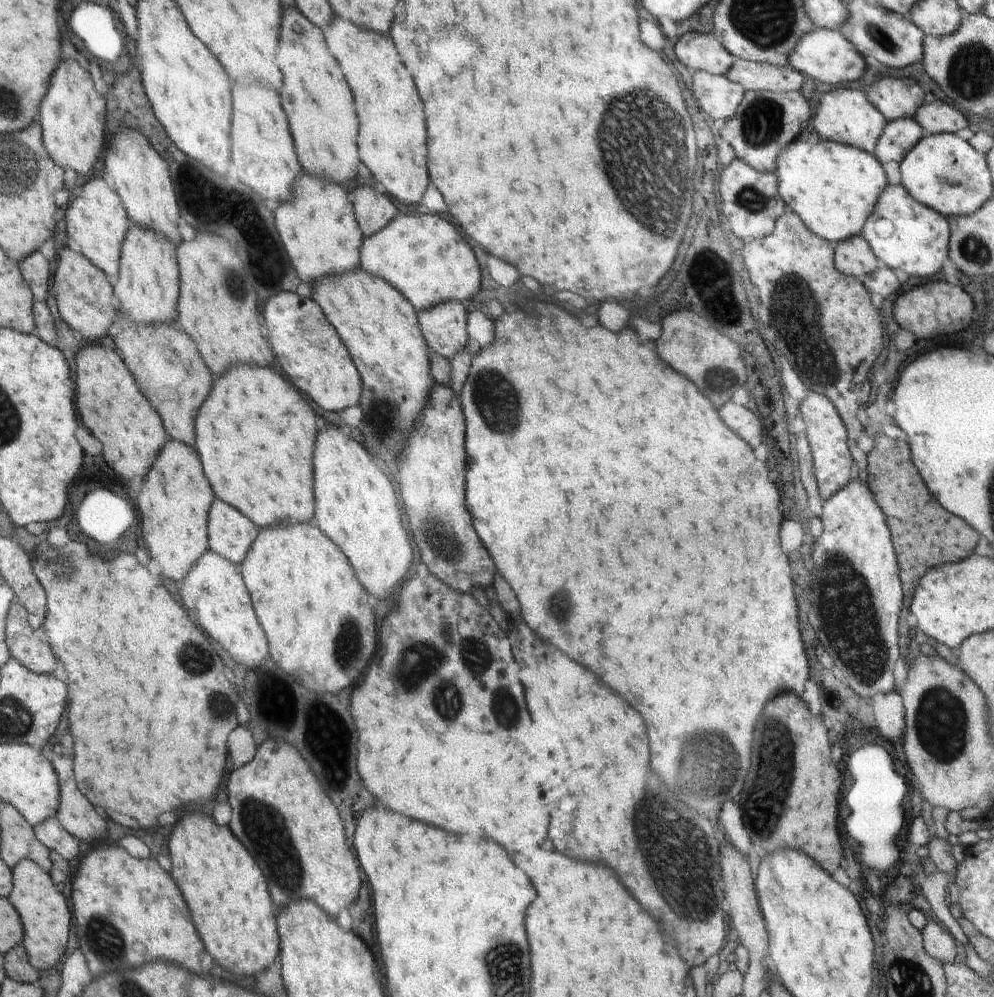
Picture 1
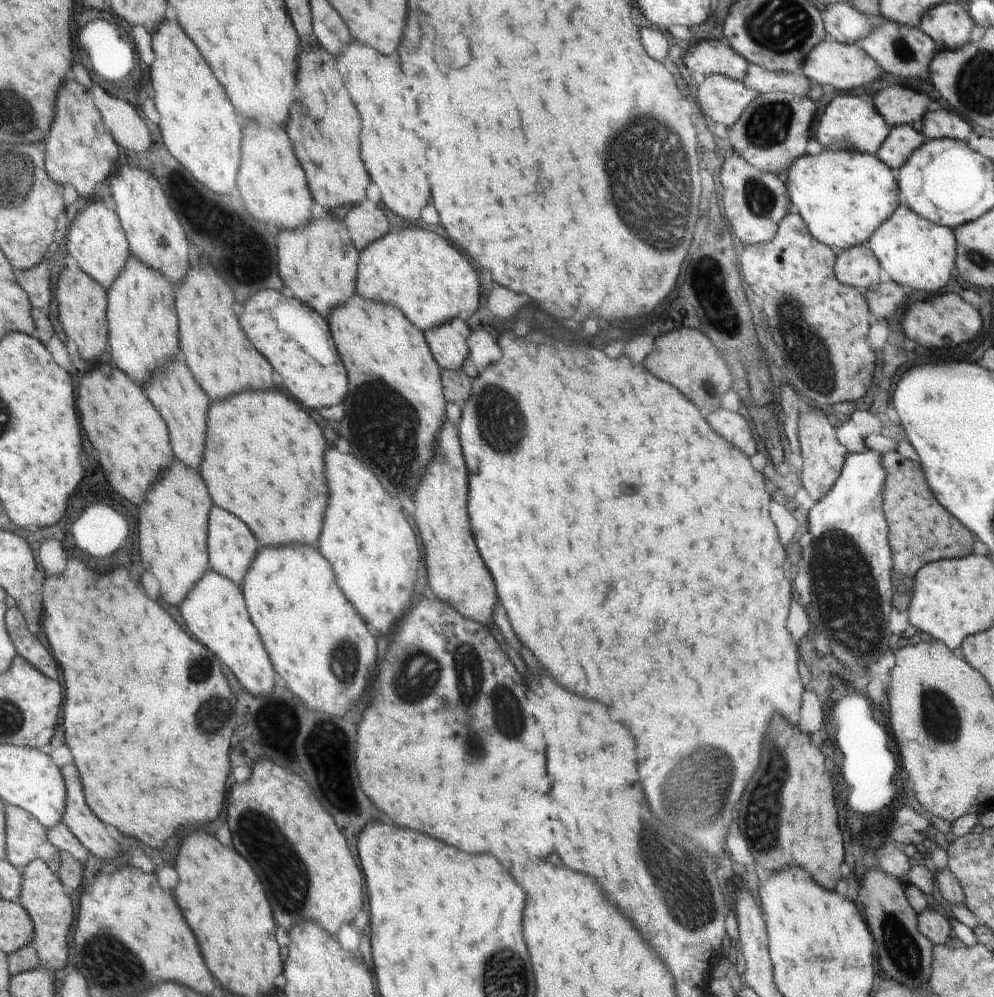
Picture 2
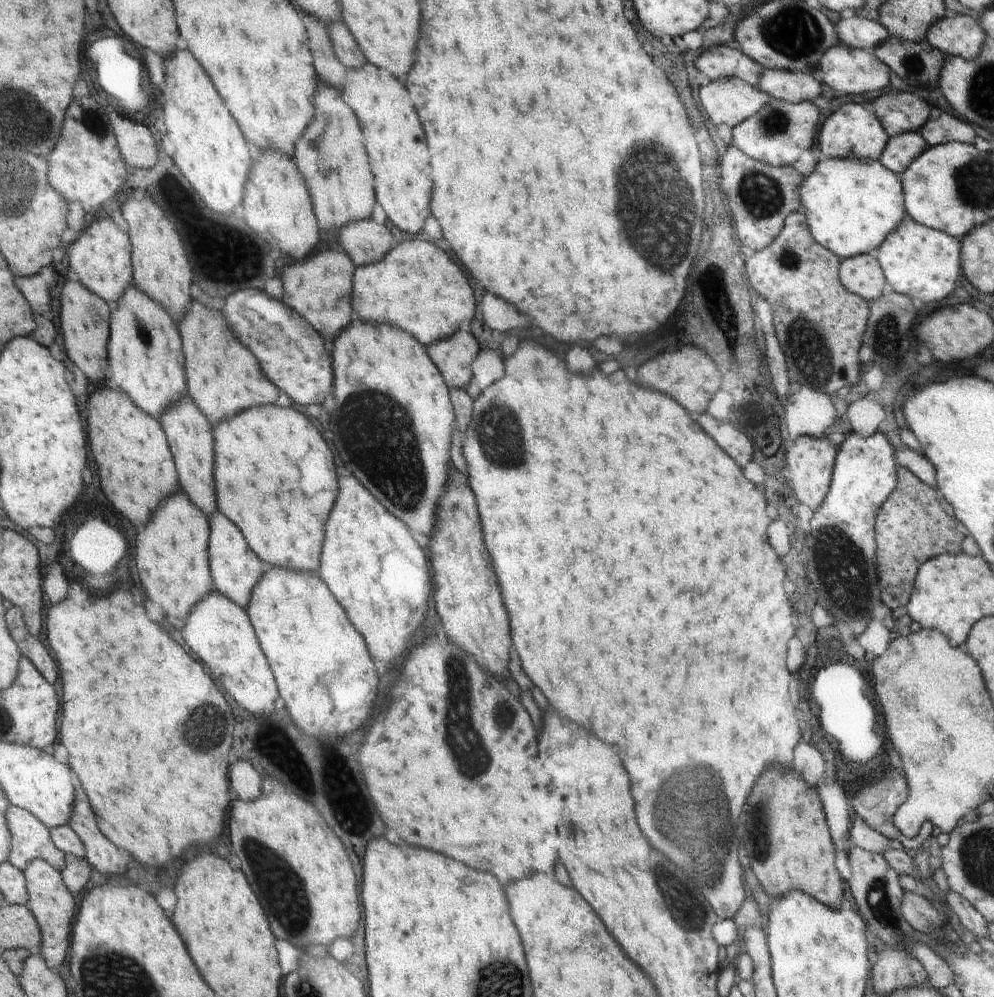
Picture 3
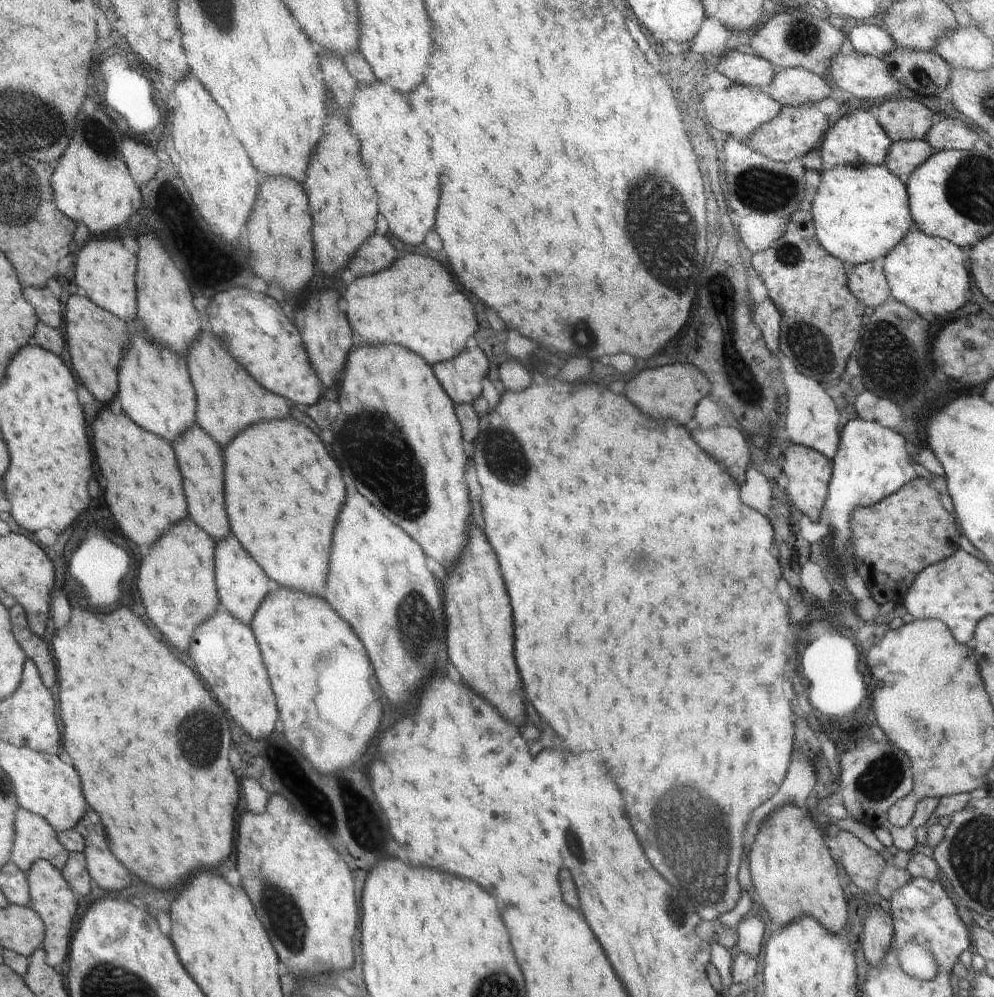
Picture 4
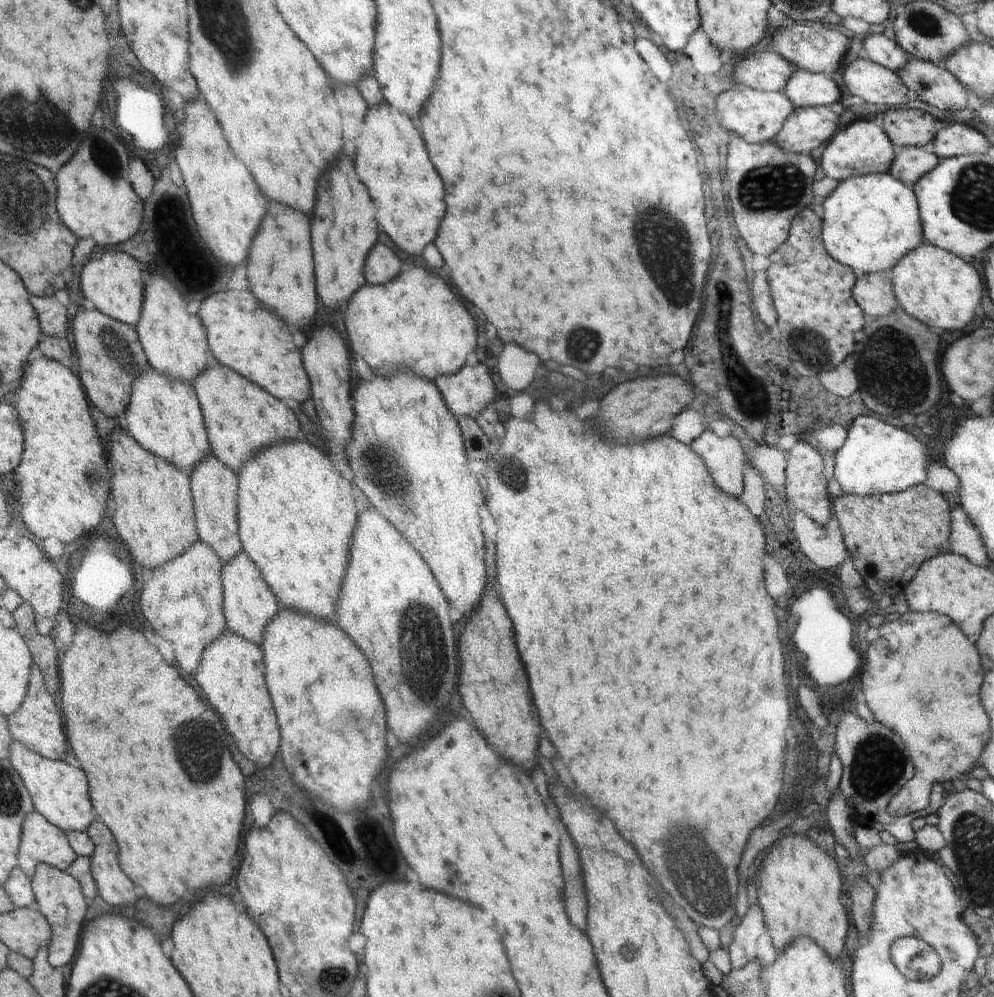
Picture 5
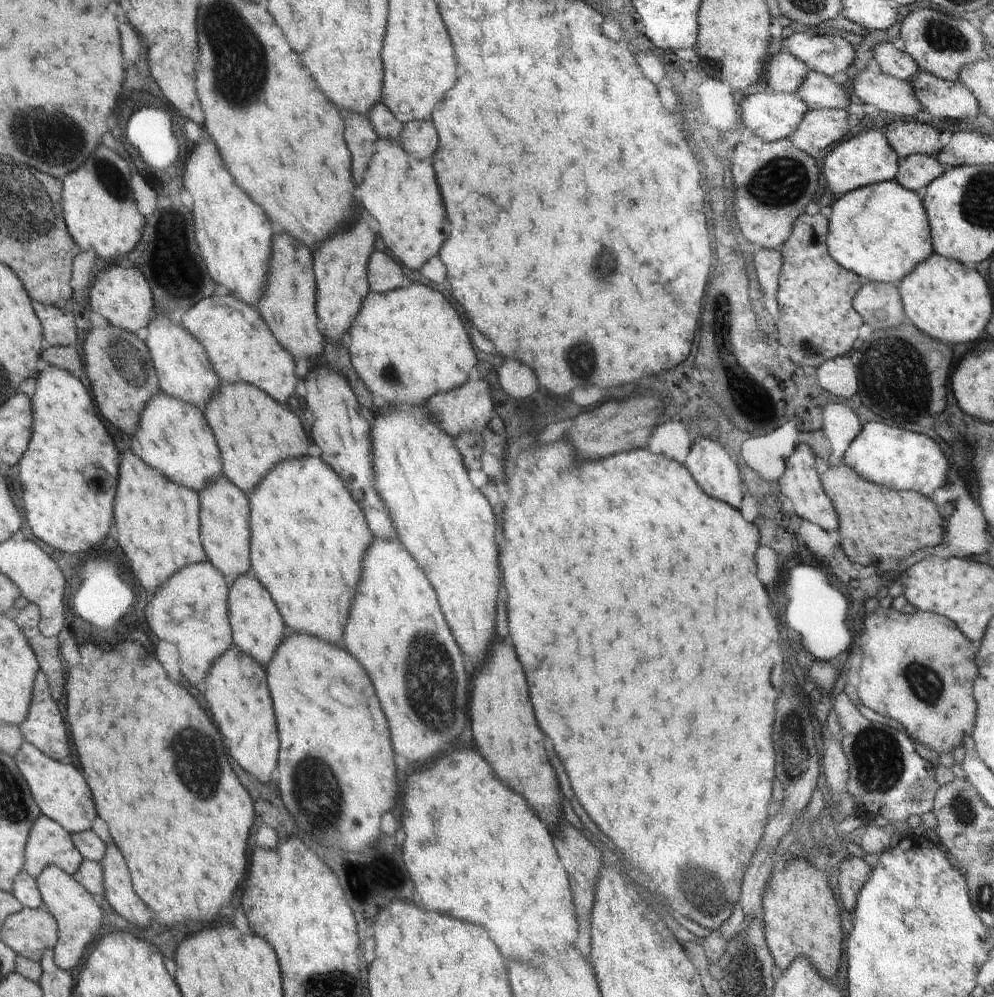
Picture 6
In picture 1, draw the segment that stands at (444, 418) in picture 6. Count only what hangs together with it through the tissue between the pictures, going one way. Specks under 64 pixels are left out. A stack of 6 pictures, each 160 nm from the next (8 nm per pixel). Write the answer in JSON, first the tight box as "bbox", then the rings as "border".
{"bbox":[418,302,468,360],"border":[[[442,302],[442,304],[437,304],[436,307],[429,308],[418,316],[422,316],[420,327],[430,351],[448,360],[451,360],[455,354],[464,352],[468,342],[468,334],[466,334],[466,310],[460,302]]]}

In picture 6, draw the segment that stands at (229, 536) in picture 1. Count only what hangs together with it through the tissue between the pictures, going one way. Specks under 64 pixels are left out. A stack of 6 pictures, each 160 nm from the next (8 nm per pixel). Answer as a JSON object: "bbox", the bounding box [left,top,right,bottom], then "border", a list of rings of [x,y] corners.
{"bbox":[229,573,289,667],"border":[[[252,573],[241,576],[241,579],[236,579],[231,585],[229,623],[233,629],[234,646],[266,667],[274,651],[289,632],[285,619],[269,590]]]}

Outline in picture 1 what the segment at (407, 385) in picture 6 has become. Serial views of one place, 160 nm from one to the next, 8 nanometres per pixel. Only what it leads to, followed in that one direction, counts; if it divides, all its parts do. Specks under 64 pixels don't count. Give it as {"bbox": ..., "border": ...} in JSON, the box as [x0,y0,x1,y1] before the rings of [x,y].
{"bbox":[361,214,480,310],"border":[[[401,214],[376,235],[366,237],[361,250],[362,268],[390,280],[410,296],[410,304],[420,310],[436,307],[446,300],[470,302],[480,286],[480,268],[462,234],[448,220],[434,214]]]}

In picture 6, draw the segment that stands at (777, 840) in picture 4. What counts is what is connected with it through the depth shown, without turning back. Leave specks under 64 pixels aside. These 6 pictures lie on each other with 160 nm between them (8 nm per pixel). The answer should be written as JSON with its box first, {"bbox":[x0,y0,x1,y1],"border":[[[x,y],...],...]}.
{"bbox":[763,859,842,981],"border":[[[794,859],[788,861],[783,869],[774,870],[768,884],[766,885],[763,894],[763,918],[765,939],[768,941],[769,949],[774,960],[778,964],[778,968],[784,972],[792,963],[796,962],[801,956],[805,956],[811,965],[819,972],[820,976],[824,977],[827,981],[832,981],[836,978],[838,969],[840,968],[840,960],[842,960],[842,928],[840,928],[840,916],[838,916],[838,906],[836,906],[836,900],[832,896],[832,890],[828,888],[828,882],[826,882],[826,876],[822,871],[819,871],[814,864],[810,864],[806,859]]]}

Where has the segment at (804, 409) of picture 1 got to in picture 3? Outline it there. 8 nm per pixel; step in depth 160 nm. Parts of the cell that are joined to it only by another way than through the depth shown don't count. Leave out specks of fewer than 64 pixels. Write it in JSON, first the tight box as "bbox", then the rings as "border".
{"bbox":[786,436,838,513],"border":[[[799,436],[789,445],[786,453],[786,463],[788,464],[787,480],[791,502],[802,503],[808,506],[815,513],[824,502],[826,492],[832,476],[834,458],[837,458],[838,446],[835,445],[828,436]]]}

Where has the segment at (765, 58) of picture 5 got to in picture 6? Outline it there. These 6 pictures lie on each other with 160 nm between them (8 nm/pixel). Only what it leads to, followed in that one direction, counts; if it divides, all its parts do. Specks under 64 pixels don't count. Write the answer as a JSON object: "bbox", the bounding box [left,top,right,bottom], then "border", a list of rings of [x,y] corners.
{"bbox":[765,48,809,93],"border":[[[777,48],[767,68],[765,88],[776,93],[795,93],[809,74],[809,68],[790,51]]]}

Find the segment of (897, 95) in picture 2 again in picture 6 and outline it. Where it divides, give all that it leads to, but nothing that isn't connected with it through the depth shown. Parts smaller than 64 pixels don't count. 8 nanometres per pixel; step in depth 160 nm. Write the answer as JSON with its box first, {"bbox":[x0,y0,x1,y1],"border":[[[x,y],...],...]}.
{"bbox":[884,118,943,159],"border":[[[914,118],[892,119],[884,126],[889,143],[905,159],[913,154],[937,156],[943,150],[938,130]]]}

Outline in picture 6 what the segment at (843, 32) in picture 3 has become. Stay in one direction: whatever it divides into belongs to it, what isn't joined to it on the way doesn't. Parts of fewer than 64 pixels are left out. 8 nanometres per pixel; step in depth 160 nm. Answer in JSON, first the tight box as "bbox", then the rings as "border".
{"bbox":[874,41,920,81],"border":[[[884,41],[874,48],[874,58],[882,73],[908,81],[920,71],[920,65],[907,53],[896,49],[892,43]]]}

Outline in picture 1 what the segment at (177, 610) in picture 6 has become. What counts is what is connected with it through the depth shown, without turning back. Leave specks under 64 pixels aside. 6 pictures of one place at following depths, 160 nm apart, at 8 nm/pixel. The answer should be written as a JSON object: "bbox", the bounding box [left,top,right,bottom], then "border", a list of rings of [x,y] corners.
{"bbox":[140,440,214,582],"border":[[[170,440],[168,450],[162,450],[162,456],[158,456],[150,478],[144,482],[140,508],[144,516],[144,532],[154,558],[162,564],[164,574],[176,582],[182,582],[208,550],[206,522],[209,522],[208,508],[212,500],[214,494],[204,478],[202,458],[196,448],[178,440]]]}

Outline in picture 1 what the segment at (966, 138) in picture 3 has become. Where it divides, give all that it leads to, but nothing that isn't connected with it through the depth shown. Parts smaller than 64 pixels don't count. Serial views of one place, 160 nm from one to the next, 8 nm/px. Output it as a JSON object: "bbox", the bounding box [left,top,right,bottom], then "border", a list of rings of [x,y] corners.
{"bbox":[913,99,967,135],"border":[[[940,99],[923,104],[913,117],[921,124],[926,134],[930,135],[955,133],[967,126],[966,118],[956,110],[956,106]]]}

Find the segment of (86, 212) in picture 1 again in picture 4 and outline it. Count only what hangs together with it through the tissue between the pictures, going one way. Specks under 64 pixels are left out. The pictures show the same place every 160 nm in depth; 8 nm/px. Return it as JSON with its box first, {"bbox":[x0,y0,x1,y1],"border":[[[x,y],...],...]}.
{"bbox":[75,237,139,322],"border":[[[92,237],[86,244],[86,248],[77,250],[75,265],[77,284],[86,290],[87,296],[96,304],[129,322],[138,316],[137,272],[139,271],[139,256],[128,250],[122,240]]]}

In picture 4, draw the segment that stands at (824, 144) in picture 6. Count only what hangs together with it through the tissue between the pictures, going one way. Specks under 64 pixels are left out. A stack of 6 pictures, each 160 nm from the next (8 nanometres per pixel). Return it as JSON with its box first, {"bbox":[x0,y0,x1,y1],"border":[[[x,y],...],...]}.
{"bbox":[746,104,828,162],"border":[[[802,104],[802,106],[782,107],[782,112],[776,119],[754,134],[754,138],[746,144],[751,144],[752,148],[758,148],[758,152],[766,152],[766,156],[774,156],[776,160],[789,162],[792,158],[802,158],[806,152],[818,146],[820,138],[828,134],[828,118],[812,104]]]}

